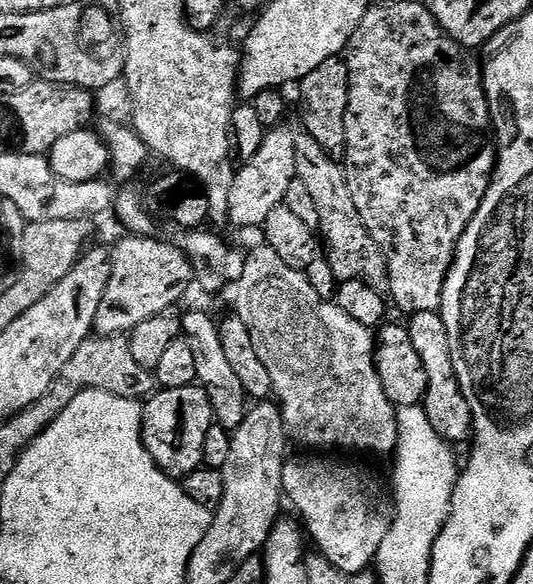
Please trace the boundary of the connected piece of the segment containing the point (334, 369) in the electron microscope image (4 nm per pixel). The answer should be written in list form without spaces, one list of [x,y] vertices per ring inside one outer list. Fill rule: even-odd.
[[[260,245],[260,247],[253,248],[251,252],[249,250],[246,252],[245,269],[239,278],[237,290],[239,292],[235,295],[234,314],[239,315],[241,321],[245,321],[245,326],[249,329],[249,337],[253,341],[253,349],[257,349],[257,357],[261,357],[265,369],[269,369],[269,377],[273,380],[273,395],[280,411],[283,412],[283,424],[287,426],[288,436],[294,442],[296,439],[297,442],[304,443],[307,447],[348,447],[351,451],[372,451],[375,455],[390,456],[398,445],[397,408],[385,395],[381,378],[375,368],[376,336],[372,328],[353,321],[353,317],[349,317],[349,313],[342,311],[334,301],[320,295],[315,284],[307,280],[304,272],[285,265],[285,261],[281,261],[281,257],[277,257],[277,253],[273,253],[273,249],[266,245]]]

